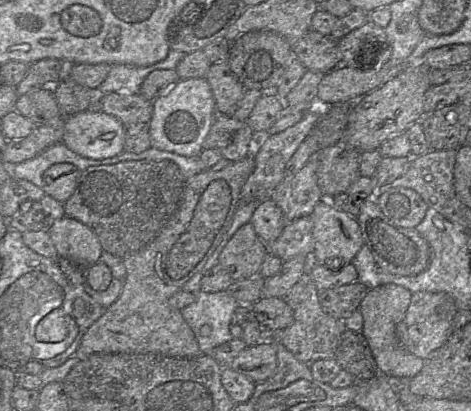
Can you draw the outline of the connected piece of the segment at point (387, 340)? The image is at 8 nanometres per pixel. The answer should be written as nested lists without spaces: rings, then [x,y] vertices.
[[[388,283],[368,290],[359,305],[363,318],[362,334],[368,342],[378,371],[400,380],[409,380],[417,375],[424,365],[424,359],[407,351],[398,341],[396,326],[404,318],[411,298],[406,288]]]

